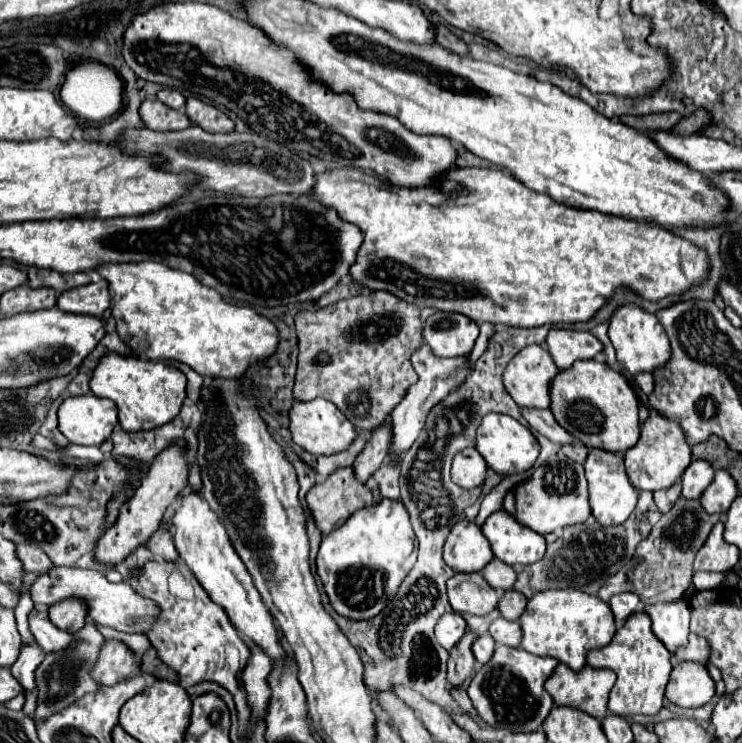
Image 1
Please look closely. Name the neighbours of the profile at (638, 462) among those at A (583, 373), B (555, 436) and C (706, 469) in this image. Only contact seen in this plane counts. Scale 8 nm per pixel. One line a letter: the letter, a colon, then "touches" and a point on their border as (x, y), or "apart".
A: touches (637, 441)
B: apart
C: touches (685, 468)

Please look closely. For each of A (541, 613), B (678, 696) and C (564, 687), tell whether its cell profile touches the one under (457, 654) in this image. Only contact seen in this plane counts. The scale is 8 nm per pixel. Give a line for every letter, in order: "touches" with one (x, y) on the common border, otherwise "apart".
A: apart
B: apart
C: apart

